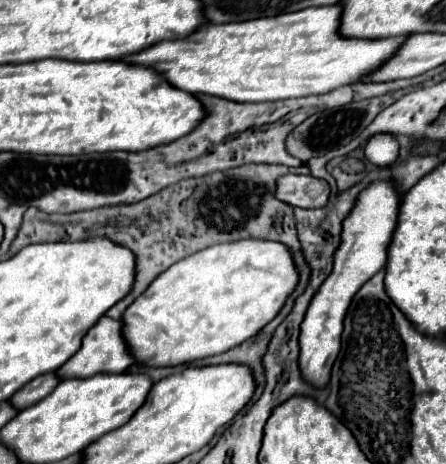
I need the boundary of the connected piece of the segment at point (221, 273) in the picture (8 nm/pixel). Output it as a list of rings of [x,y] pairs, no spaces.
[[[240,239],[232,243],[220,243],[198,251],[174,263],[164,275],[158,275],[152,285],[128,307],[124,313],[124,339],[136,355],[136,363],[148,367],[182,365],[194,359],[224,353],[246,339],[254,337],[264,325],[268,325],[284,307],[286,299],[294,293],[300,281],[300,271],[294,263],[290,247],[266,239]]]

